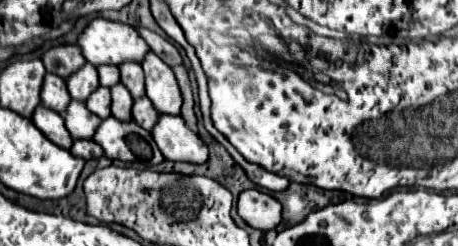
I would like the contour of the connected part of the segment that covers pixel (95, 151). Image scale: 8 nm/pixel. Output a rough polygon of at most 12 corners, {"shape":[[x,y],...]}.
{"shape":[[75,140],[73,156],[91,160],[101,158],[103,148],[93,140]]}

